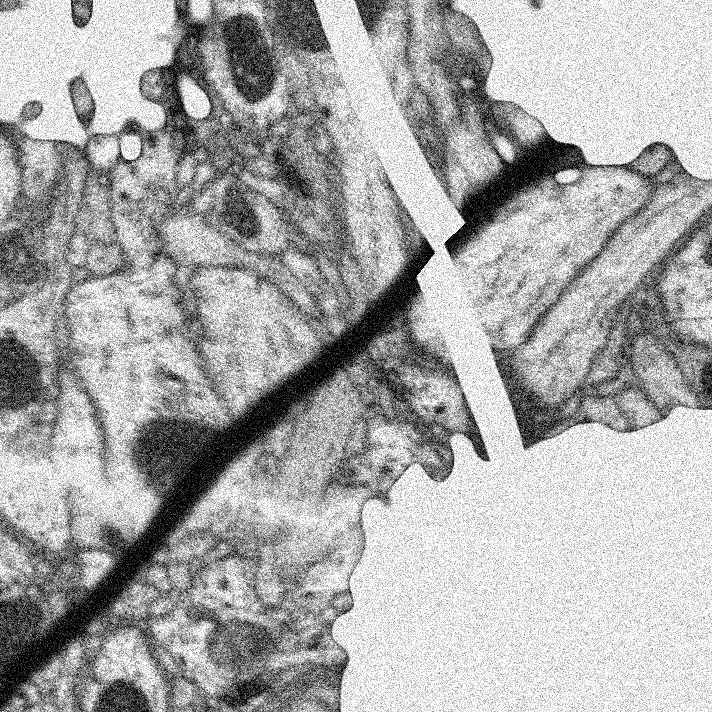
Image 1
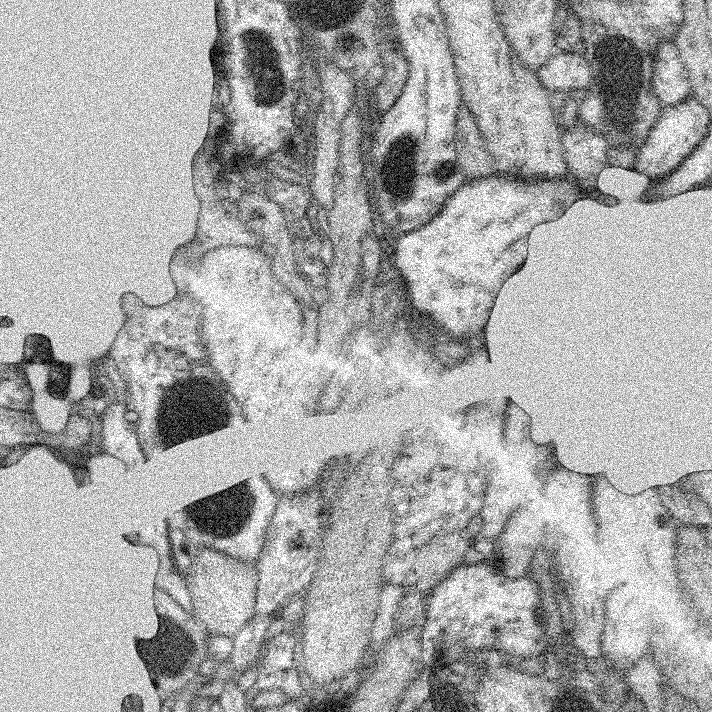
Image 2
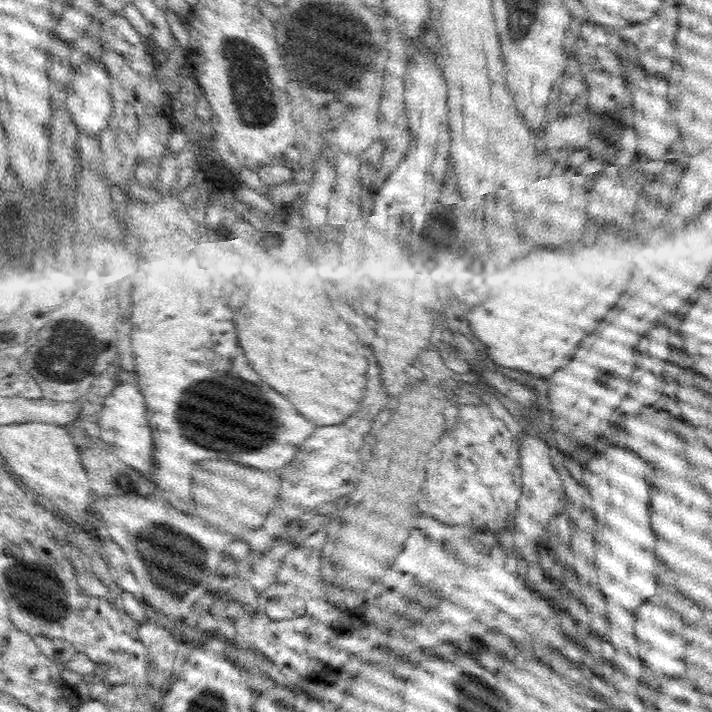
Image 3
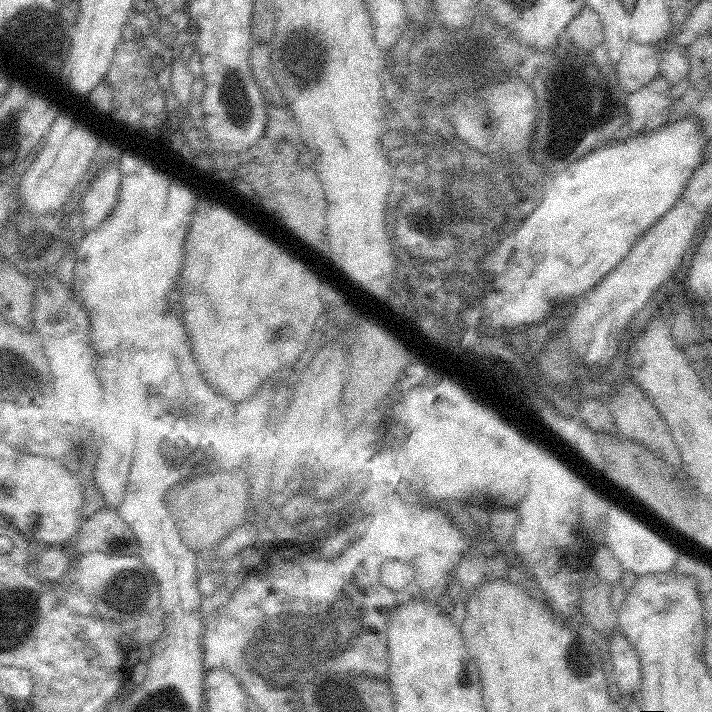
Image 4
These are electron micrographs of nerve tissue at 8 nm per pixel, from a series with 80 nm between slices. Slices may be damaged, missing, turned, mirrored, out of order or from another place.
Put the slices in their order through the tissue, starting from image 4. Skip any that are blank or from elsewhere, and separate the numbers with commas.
4, 1, 3, 2

